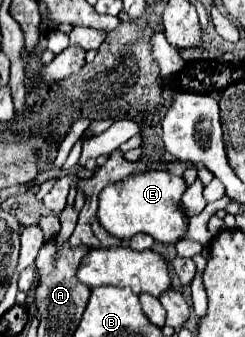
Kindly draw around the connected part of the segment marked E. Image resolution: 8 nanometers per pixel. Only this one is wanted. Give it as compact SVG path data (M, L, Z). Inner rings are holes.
M145 170L133 172L121 182L109 184L99 194L99 224L115 238L129 240L137 232L153 236L157 242L177 242L187 230L187 216L181 210L181 196L185 192L185 180L181 176L169 174L165 170Z

